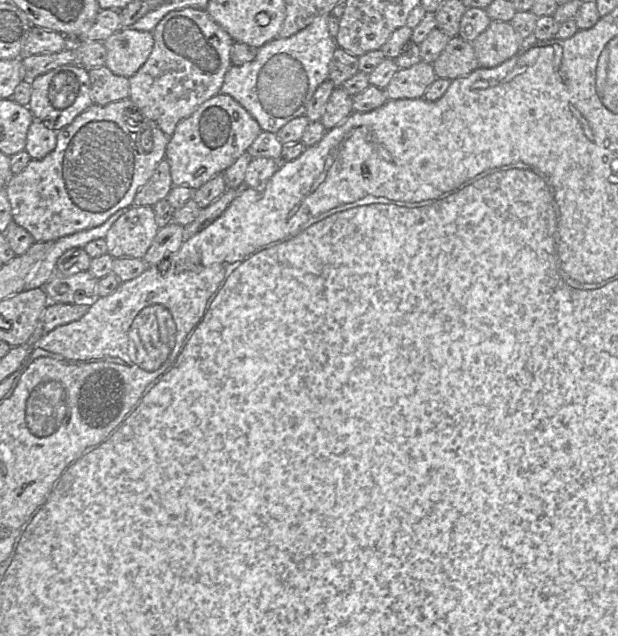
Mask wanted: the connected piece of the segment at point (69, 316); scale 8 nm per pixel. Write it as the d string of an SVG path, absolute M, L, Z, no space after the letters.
M48 303L38 320L29 345L31 346L53 329L80 319L89 307L89 304Z

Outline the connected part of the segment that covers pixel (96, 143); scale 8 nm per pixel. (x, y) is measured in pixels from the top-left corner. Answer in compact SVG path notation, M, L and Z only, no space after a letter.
M129 98L105 106L91 105L57 132L56 148L50 154L40 160L31 159L21 172L11 175L6 191L12 220L28 231L35 242L54 242L100 226L118 210L133 206L137 191L165 158L168 139L159 126L143 116Z

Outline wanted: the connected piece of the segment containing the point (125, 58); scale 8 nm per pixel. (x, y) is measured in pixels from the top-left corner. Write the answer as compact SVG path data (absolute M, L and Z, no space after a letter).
M122 28L103 41L107 51L105 66L118 76L132 77L146 62L154 45L153 33L132 28Z

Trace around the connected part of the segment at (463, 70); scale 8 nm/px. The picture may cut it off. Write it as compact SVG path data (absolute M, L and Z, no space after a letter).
M459 36L449 39L444 50L432 63L437 78L455 80L479 68L478 60L471 43Z

